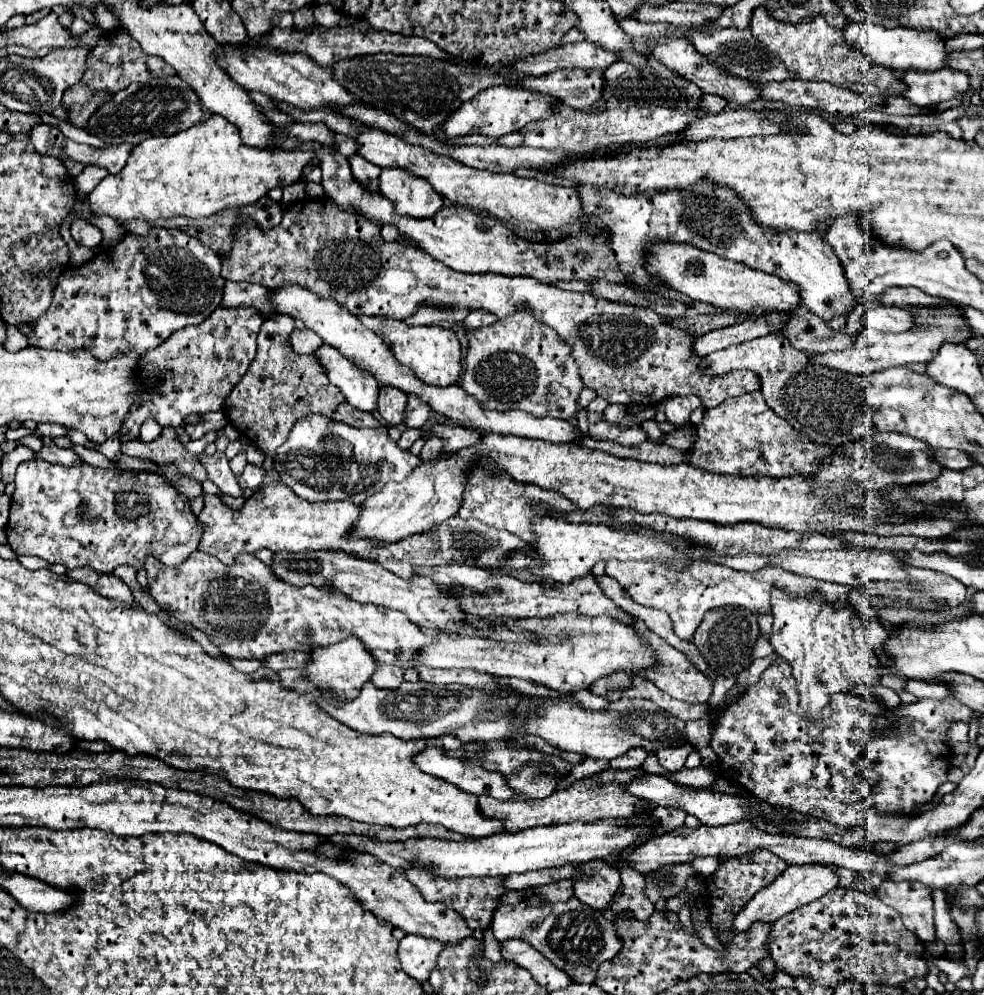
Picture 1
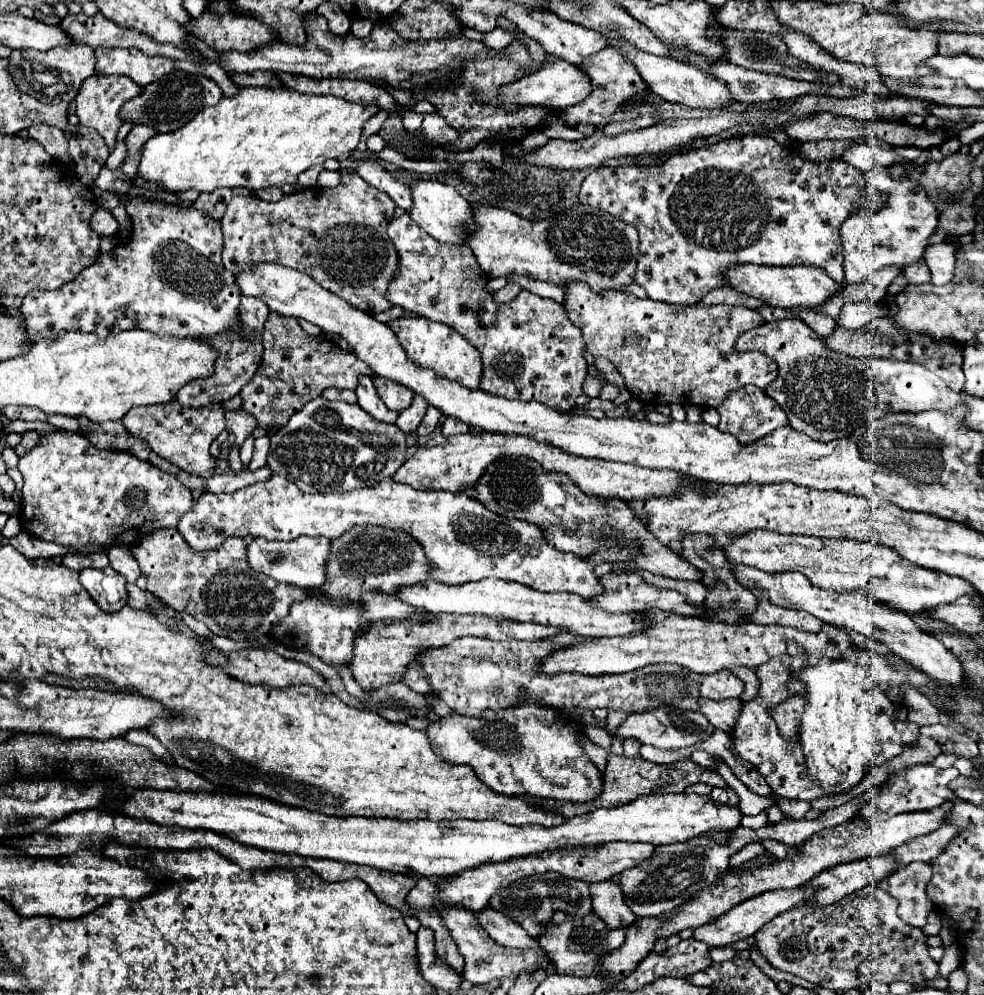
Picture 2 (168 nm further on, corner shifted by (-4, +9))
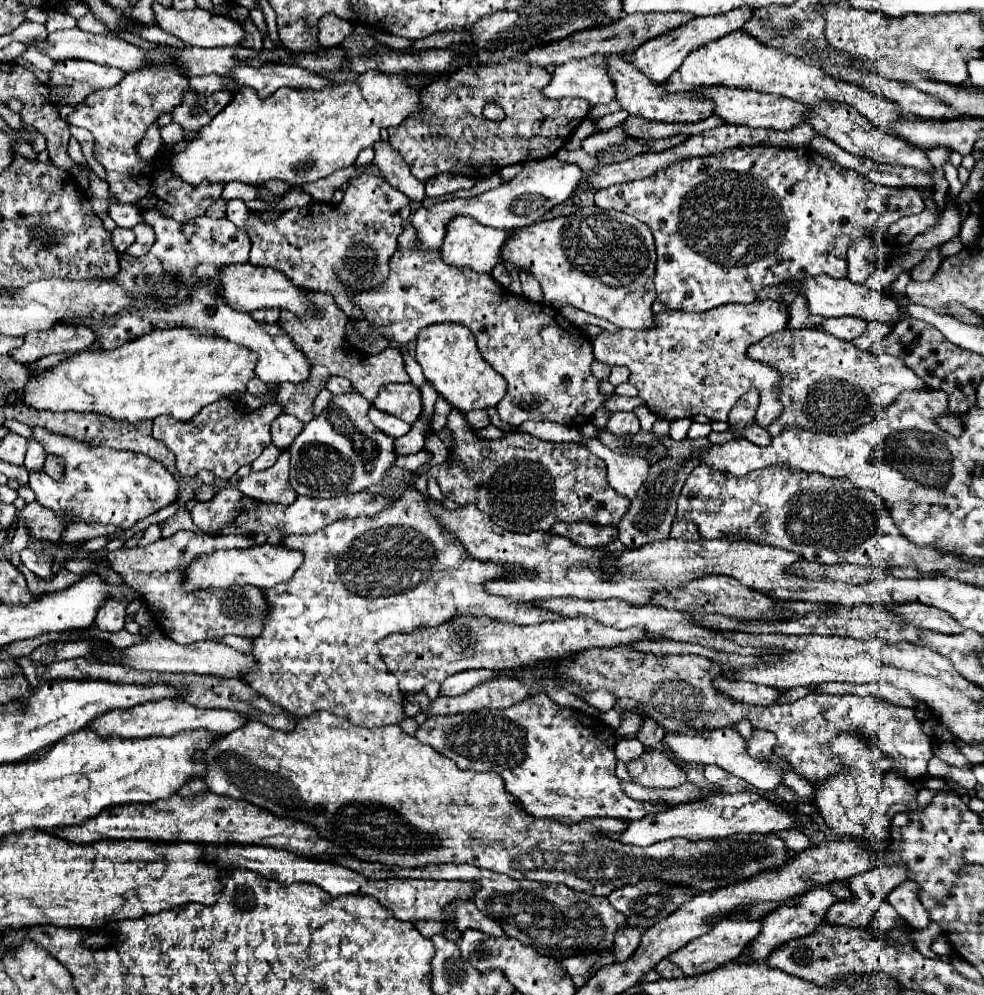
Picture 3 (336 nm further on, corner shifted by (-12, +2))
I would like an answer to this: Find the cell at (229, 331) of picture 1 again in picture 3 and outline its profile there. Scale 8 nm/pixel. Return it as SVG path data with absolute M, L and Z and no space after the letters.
M272 307L272 309L260 309L260 311L254 311L250 313L256 321L264 321L264 323L276 323L278 317L280 317L280 309Z

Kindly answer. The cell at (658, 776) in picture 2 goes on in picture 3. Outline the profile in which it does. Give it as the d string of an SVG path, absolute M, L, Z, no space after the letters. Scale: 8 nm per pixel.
M646 749L638 759L628 763L628 771L638 785L646 787L678 787L688 781L684 769L664 749Z

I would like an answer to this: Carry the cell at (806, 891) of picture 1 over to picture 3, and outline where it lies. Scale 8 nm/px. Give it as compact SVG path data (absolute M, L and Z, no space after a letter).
M734 915L732 919L718 921L708 933L700 935L700 939L692 939L692 943L688 943L680 951L668 955L668 959L676 967L680 967L684 975L700 975L704 971L712 971L712 967L718 967L720 963L738 959L740 953L748 947L748 943L758 935L758 931L760 931L760 921L750 919L748 915Z

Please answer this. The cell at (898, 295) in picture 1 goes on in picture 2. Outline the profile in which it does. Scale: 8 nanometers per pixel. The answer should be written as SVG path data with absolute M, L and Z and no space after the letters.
M942 242L926 249L925 262L931 271L930 282L945 285L952 281L956 262L956 247Z

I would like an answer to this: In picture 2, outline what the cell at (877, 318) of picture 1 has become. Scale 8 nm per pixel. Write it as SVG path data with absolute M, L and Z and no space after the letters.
M854 302L854 304L846 304L842 308L838 324L846 330L858 330L858 328L866 326L868 322L872 322L874 318L880 318L878 306L872 306L870 302Z

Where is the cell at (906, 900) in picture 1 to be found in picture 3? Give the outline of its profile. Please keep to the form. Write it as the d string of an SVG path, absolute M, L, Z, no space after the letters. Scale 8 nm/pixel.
M904 881L900 883L890 895L888 895L890 905L908 921L912 929L926 929L930 919L924 907L920 907L920 899L916 899L916 883Z

